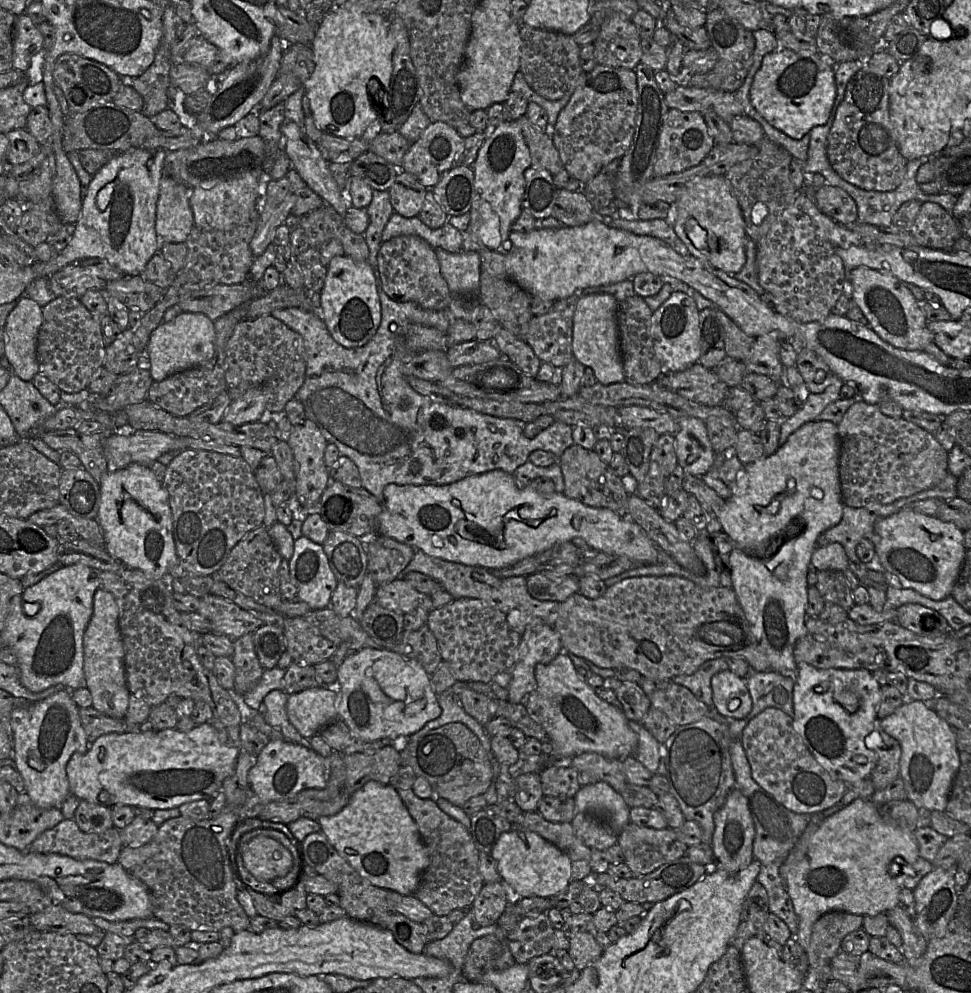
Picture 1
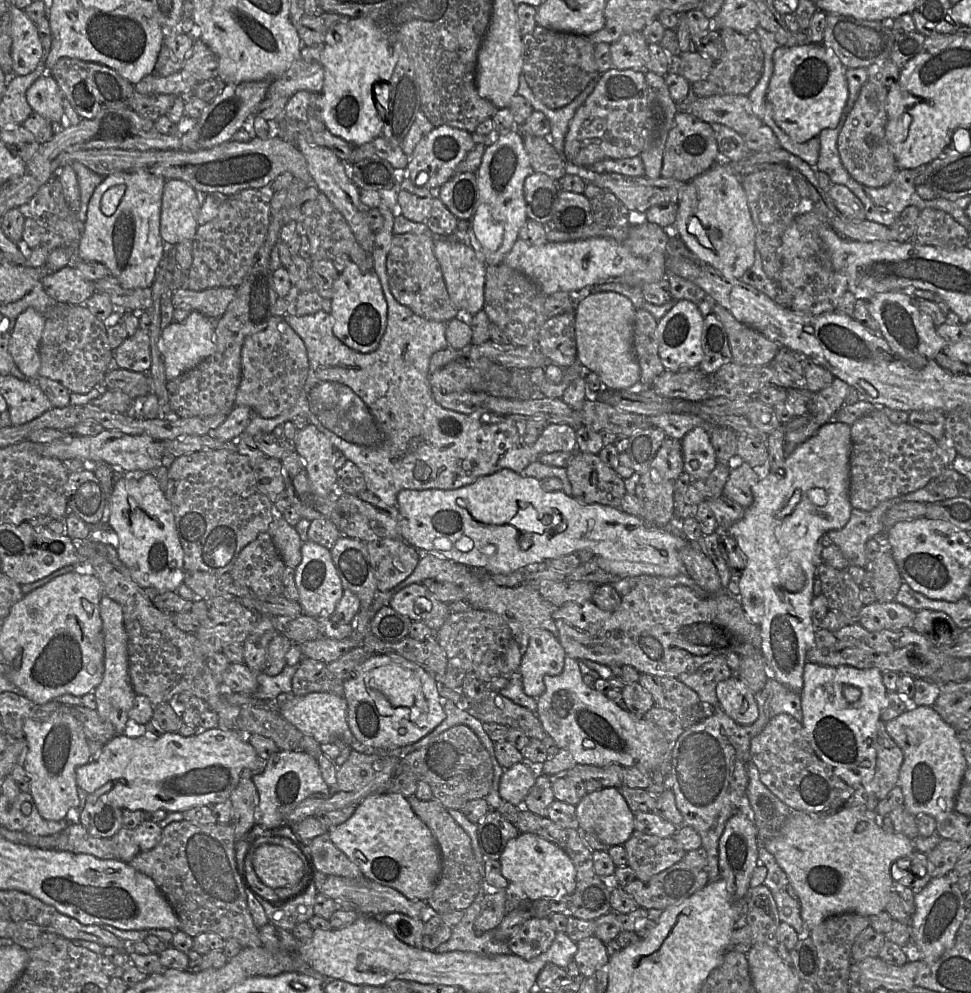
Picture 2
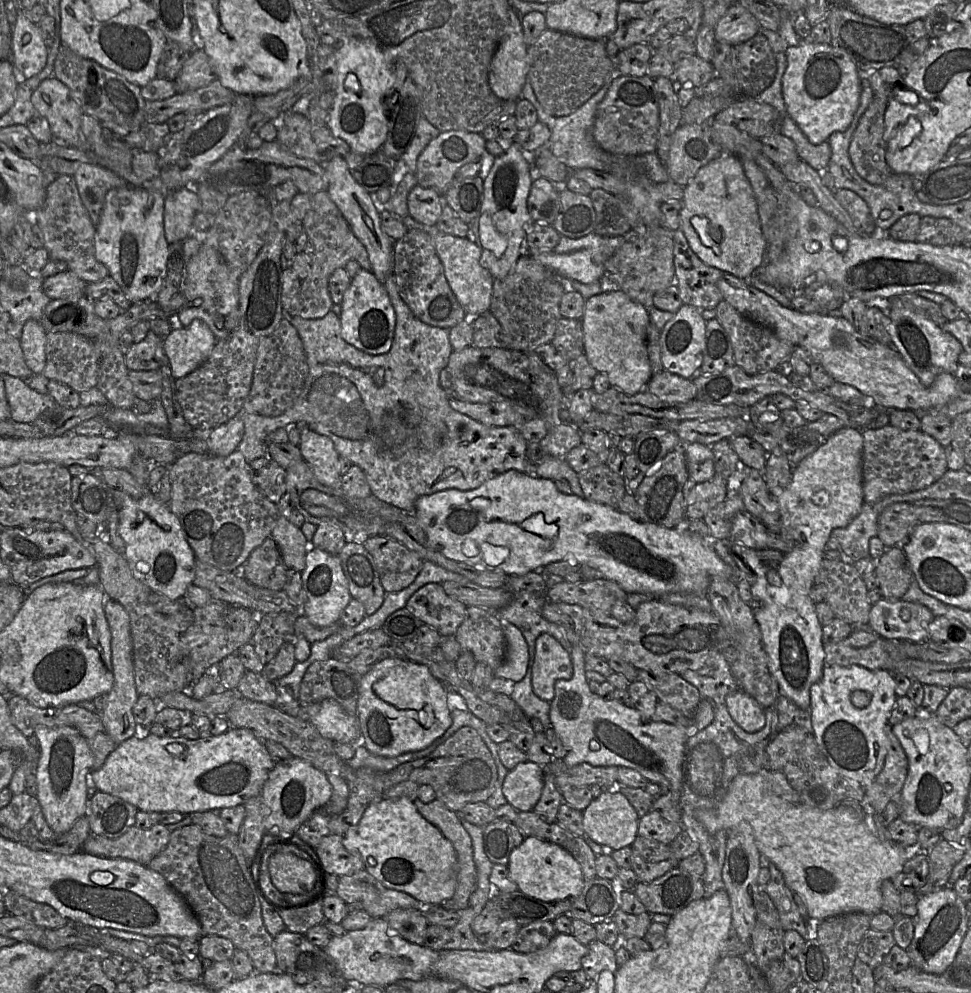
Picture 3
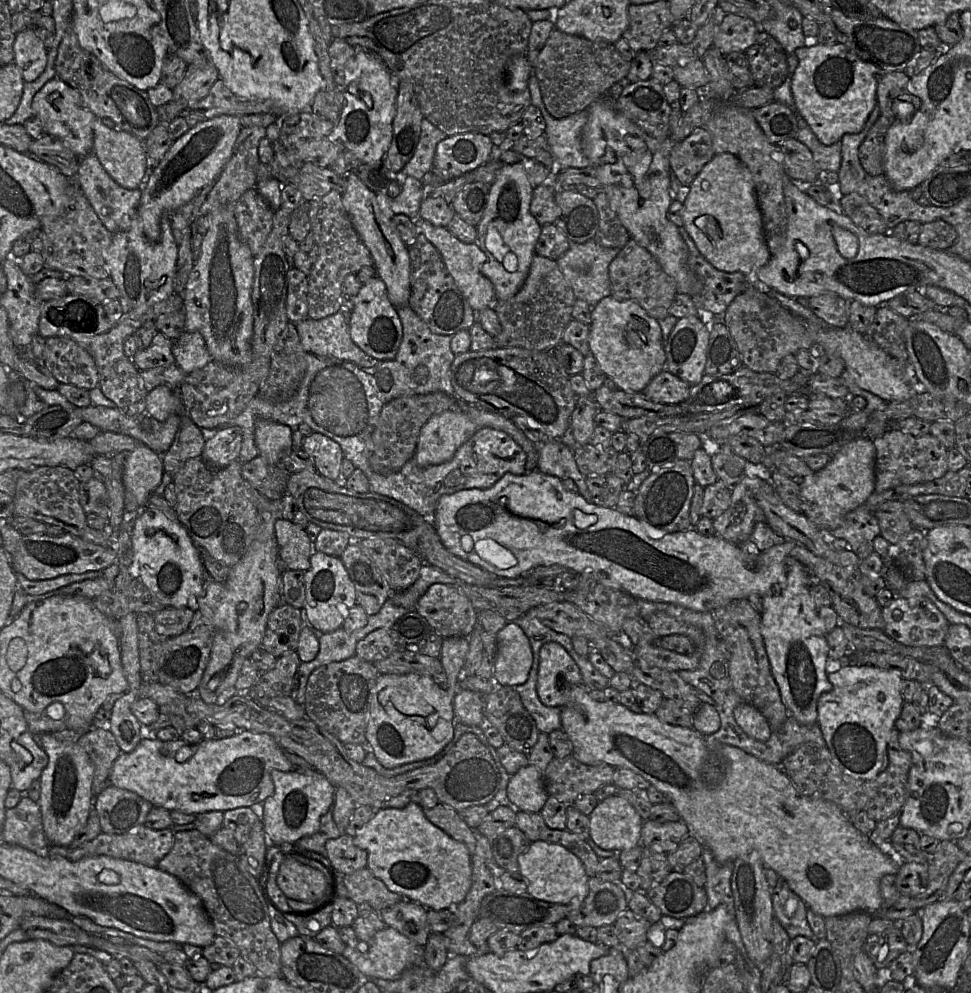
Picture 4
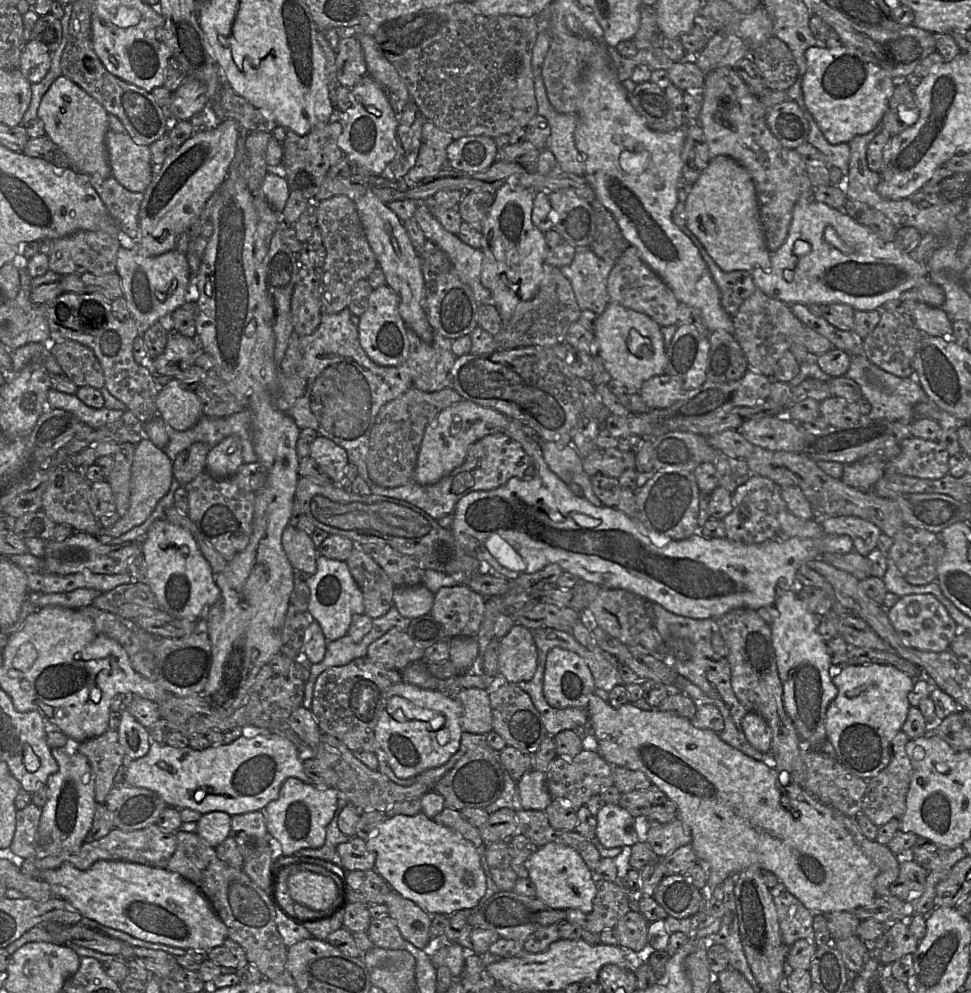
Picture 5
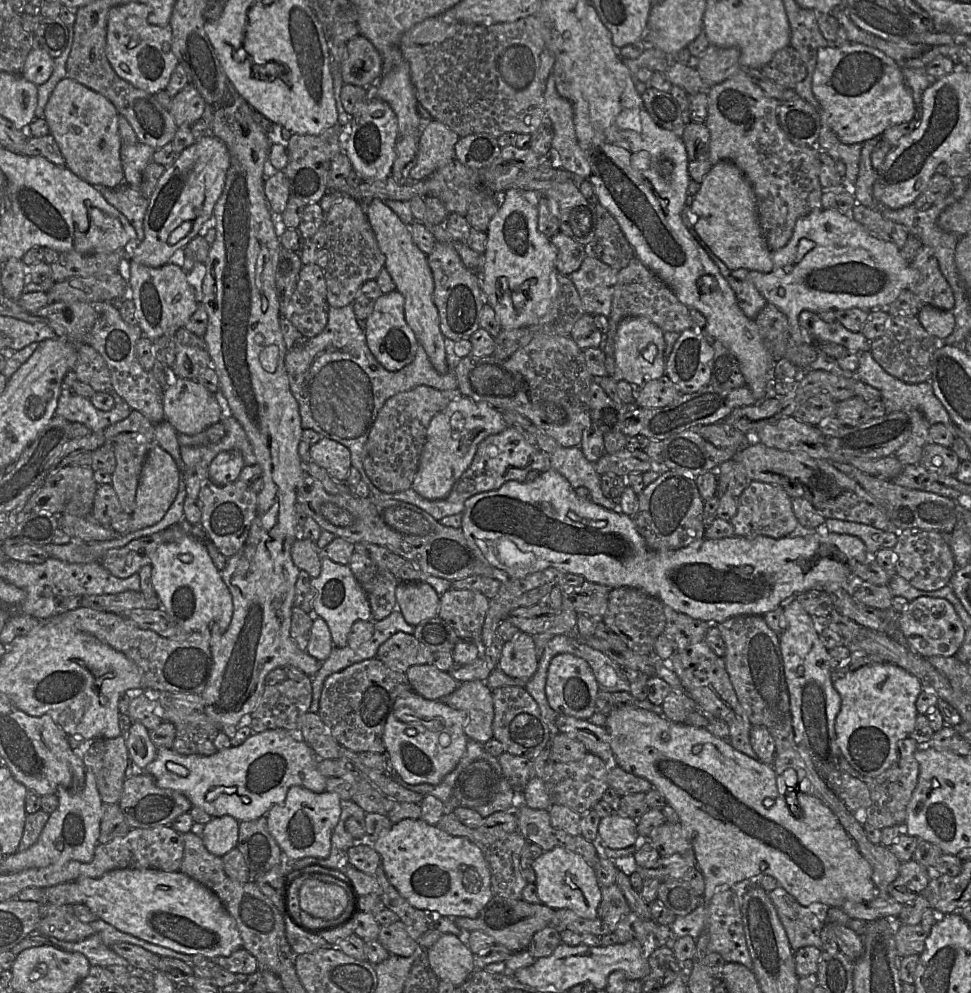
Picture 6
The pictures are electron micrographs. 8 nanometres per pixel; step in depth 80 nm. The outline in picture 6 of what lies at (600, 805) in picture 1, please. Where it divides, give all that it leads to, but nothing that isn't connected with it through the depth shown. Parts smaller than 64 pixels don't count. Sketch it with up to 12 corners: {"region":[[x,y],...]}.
{"region":[[619,812],[601,818],[598,841],[611,849],[640,843],[637,820]]}

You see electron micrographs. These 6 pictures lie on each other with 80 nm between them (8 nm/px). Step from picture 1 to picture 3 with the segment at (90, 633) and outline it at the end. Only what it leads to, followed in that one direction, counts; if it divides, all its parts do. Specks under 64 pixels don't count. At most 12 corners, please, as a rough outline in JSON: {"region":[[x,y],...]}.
{"region":[[105,600],[114,684],[100,718],[118,745],[134,736],[134,681],[129,614]]}

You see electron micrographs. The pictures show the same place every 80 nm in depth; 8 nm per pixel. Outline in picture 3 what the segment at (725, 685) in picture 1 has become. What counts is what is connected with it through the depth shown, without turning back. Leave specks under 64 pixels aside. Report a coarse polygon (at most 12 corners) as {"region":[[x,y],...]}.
{"region":[[737,690],[726,697],[732,719],[746,732],[760,731],[765,709]]}

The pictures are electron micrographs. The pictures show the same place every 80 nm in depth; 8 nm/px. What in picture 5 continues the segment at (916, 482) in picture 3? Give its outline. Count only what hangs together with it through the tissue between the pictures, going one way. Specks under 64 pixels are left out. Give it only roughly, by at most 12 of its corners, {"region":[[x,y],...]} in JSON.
{"region":[[901,441],[886,473],[940,479],[949,458],[940,442]]}

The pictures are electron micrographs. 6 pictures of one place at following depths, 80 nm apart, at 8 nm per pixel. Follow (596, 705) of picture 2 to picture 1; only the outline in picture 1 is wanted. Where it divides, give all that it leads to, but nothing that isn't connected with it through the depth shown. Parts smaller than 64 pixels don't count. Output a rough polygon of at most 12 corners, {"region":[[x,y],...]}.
{"region":[[567,655],[537,664],[525,708],[550,759],[619,760],[638,737]]}

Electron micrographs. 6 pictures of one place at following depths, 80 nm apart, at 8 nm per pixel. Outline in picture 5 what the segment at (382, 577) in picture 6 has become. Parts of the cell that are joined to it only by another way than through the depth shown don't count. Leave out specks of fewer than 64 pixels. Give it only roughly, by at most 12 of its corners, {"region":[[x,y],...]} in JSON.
{"region":[[355,545],[346,560],[365,614],[384,616],[395,586]]}

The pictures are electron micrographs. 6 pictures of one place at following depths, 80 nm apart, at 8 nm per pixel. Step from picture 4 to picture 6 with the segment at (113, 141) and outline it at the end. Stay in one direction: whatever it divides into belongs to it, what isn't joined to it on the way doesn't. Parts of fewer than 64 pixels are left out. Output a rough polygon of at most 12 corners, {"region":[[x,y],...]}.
{"region":[[122,143],[124,183],[140,188],[154,149]]}

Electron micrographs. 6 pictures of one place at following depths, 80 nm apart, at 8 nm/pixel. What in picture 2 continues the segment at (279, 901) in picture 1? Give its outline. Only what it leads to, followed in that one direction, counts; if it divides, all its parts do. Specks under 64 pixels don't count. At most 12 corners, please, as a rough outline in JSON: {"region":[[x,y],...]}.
{"region":[[317,889],[286,904],[258,900],[270,923],[292,931],[314,916]]}

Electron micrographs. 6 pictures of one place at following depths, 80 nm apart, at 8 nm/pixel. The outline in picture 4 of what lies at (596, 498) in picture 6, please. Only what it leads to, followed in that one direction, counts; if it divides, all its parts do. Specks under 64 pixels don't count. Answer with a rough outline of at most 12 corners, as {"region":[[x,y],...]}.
{"region":[[561,440],[537,445],[537,470],[573,480],[578,493],[592,502],[574,449]]}

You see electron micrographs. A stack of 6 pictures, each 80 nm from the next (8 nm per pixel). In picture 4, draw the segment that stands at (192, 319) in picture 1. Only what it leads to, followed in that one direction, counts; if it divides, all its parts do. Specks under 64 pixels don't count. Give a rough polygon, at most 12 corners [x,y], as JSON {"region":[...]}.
{"region":[[185,331],[173,345],[176,365],[190,374],[212,357],[199,332]]}

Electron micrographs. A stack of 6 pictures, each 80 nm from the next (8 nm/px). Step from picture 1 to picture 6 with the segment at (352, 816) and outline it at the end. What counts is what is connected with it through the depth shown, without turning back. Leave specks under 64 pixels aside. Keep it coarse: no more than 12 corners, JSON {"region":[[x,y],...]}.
{"region":[[421,818],[372,846],[412,906],[474,918],[494,896],[483,850]]}

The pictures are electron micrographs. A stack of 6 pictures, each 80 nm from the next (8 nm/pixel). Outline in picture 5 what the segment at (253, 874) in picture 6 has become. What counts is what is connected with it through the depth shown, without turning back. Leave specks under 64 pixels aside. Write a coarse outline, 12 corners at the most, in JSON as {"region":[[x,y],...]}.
{"region":[[262,811],[231,816],[230,836],[244,859],[269,848]]}

